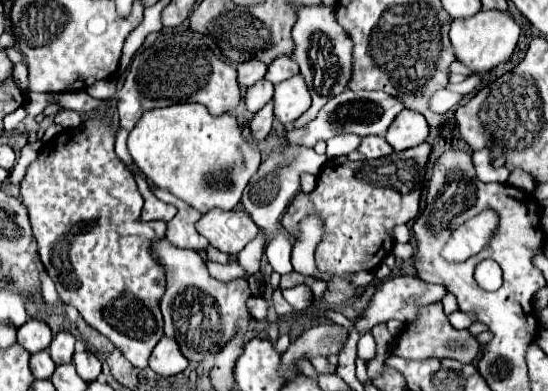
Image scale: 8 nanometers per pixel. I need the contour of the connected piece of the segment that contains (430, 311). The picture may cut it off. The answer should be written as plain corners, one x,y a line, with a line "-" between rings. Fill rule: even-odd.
440,302
420,308
418,328
414,332
404,332
392,344
392,354
404,356
404,358
418,358
418,360
422,360
422,358
454,358
454,360
460,360
460,362
474,362
478,352
480,352
480,344
476,342
476,338
468,330
450,328
450,322
442,312
-
450,340
462,340
462,344
466,344
466,348
456,348
452,352
452,348
446,348
446,344
450,344

